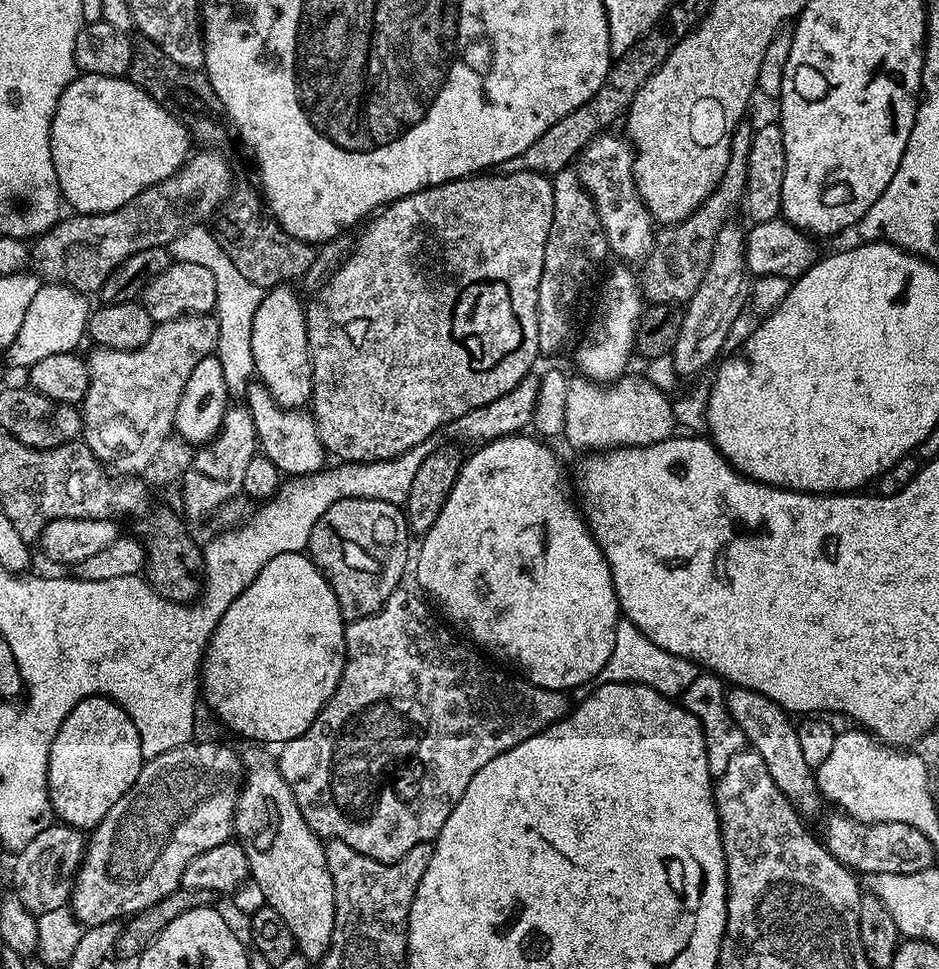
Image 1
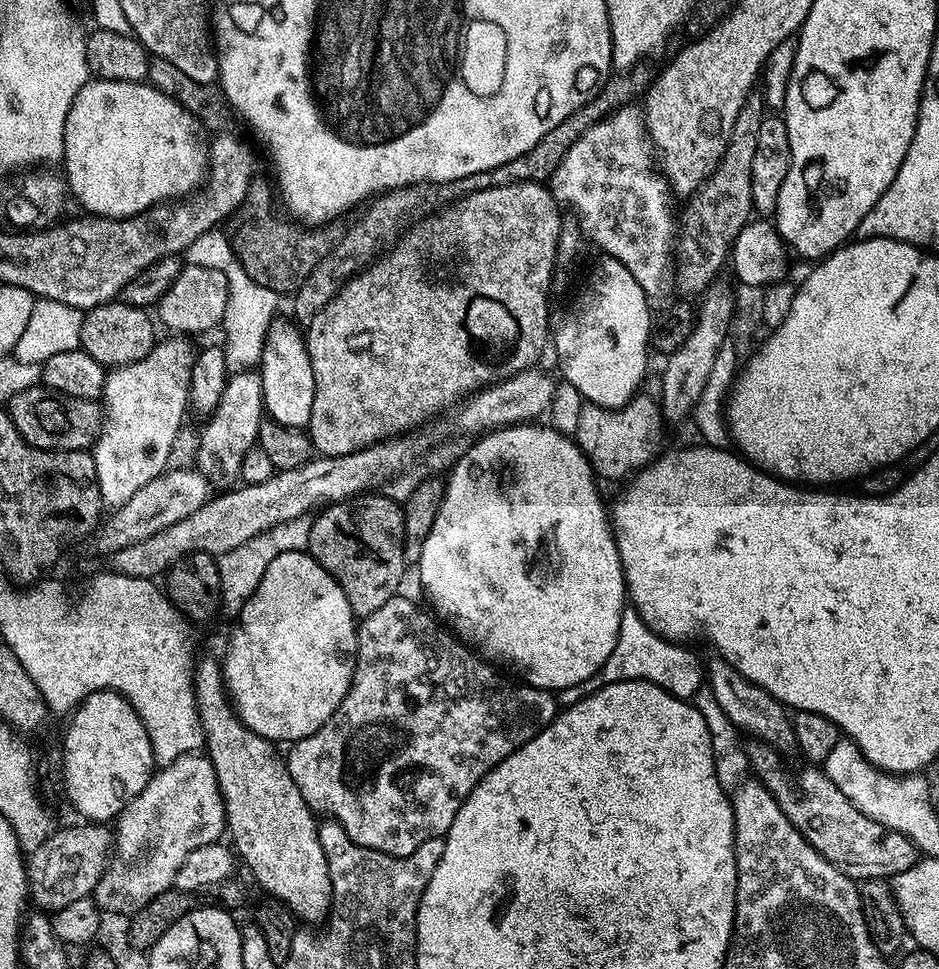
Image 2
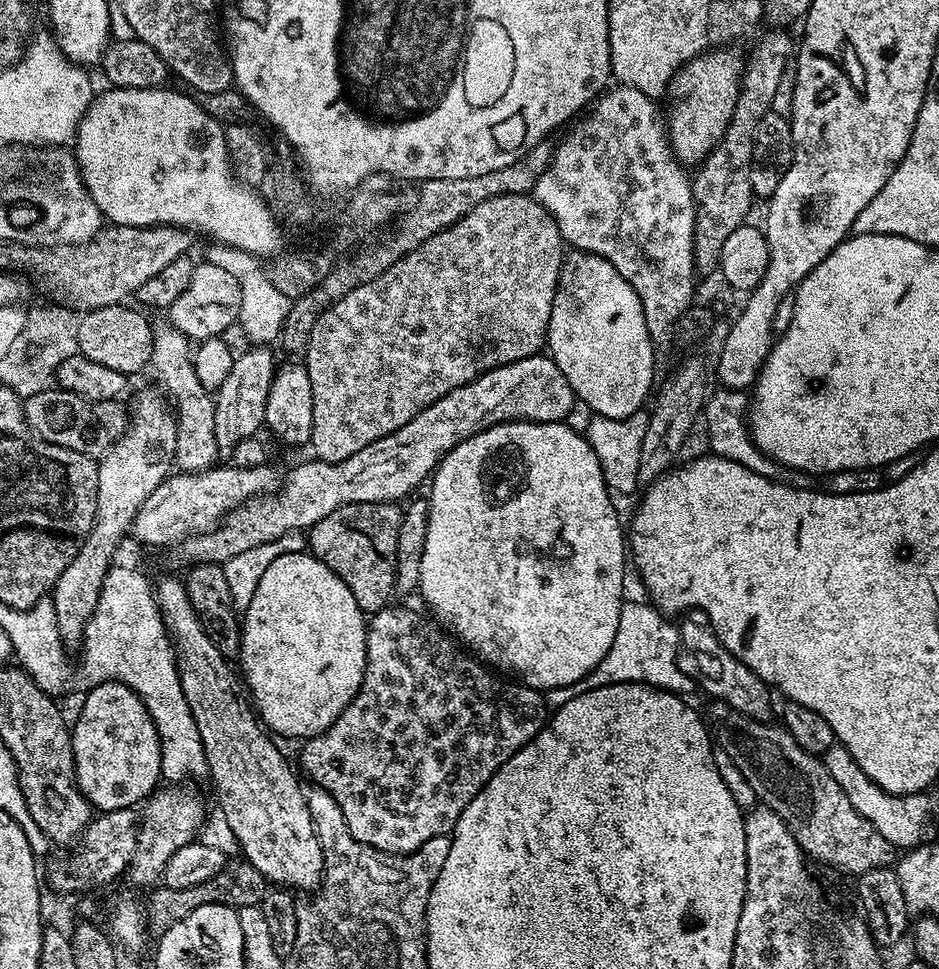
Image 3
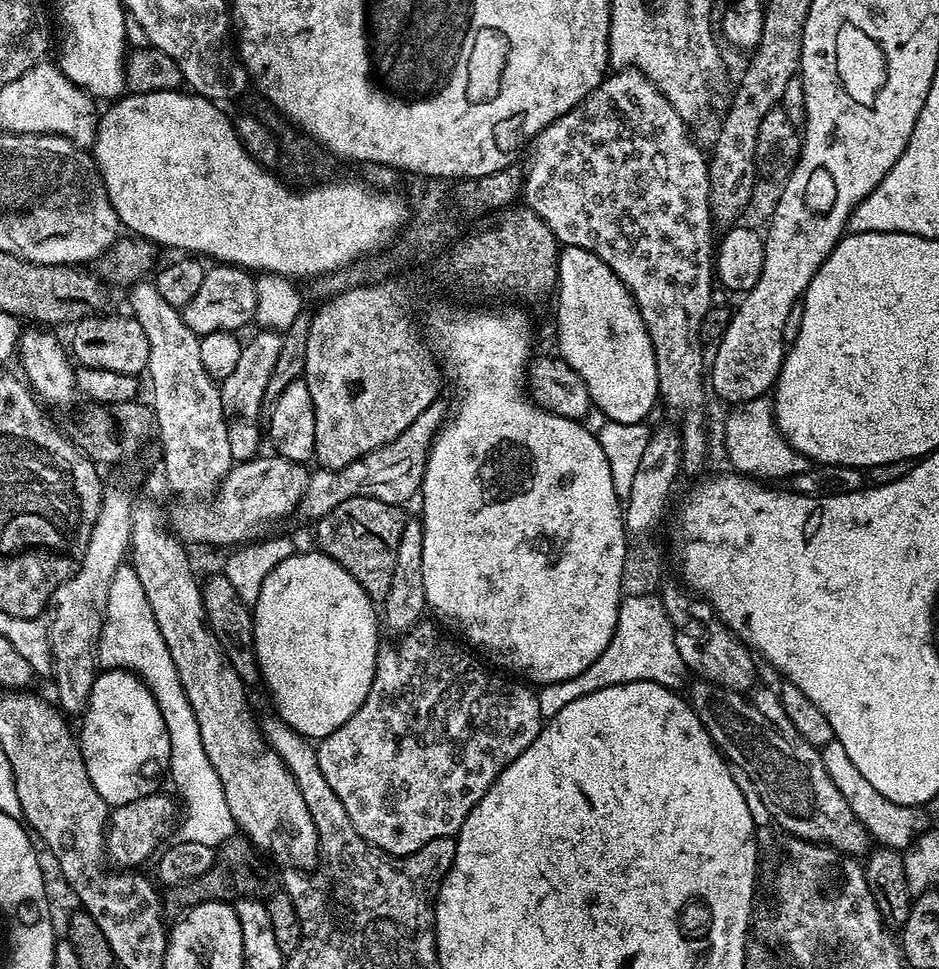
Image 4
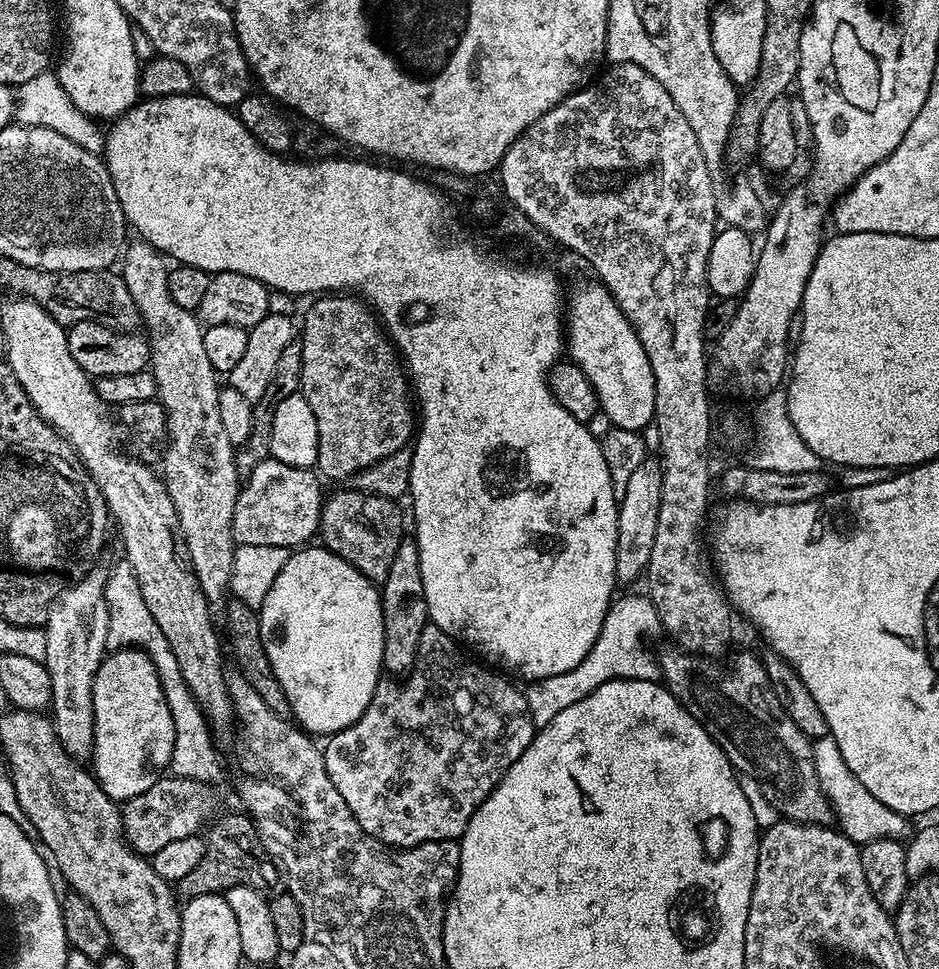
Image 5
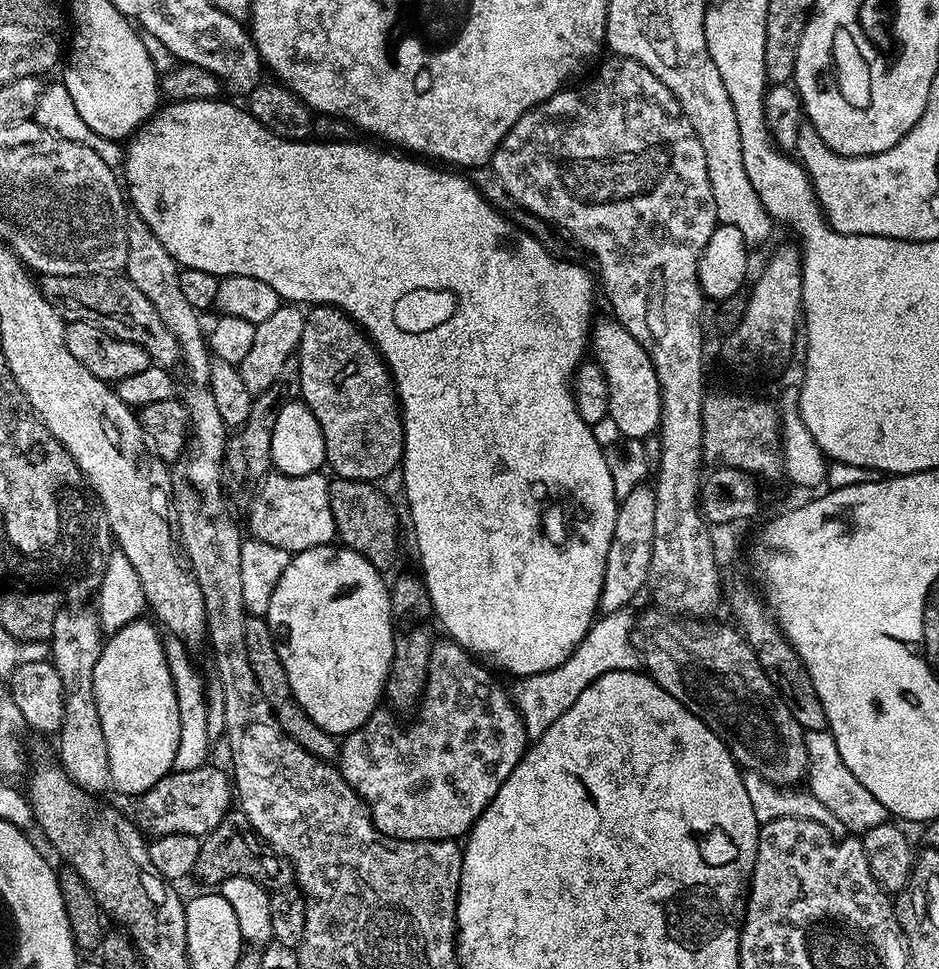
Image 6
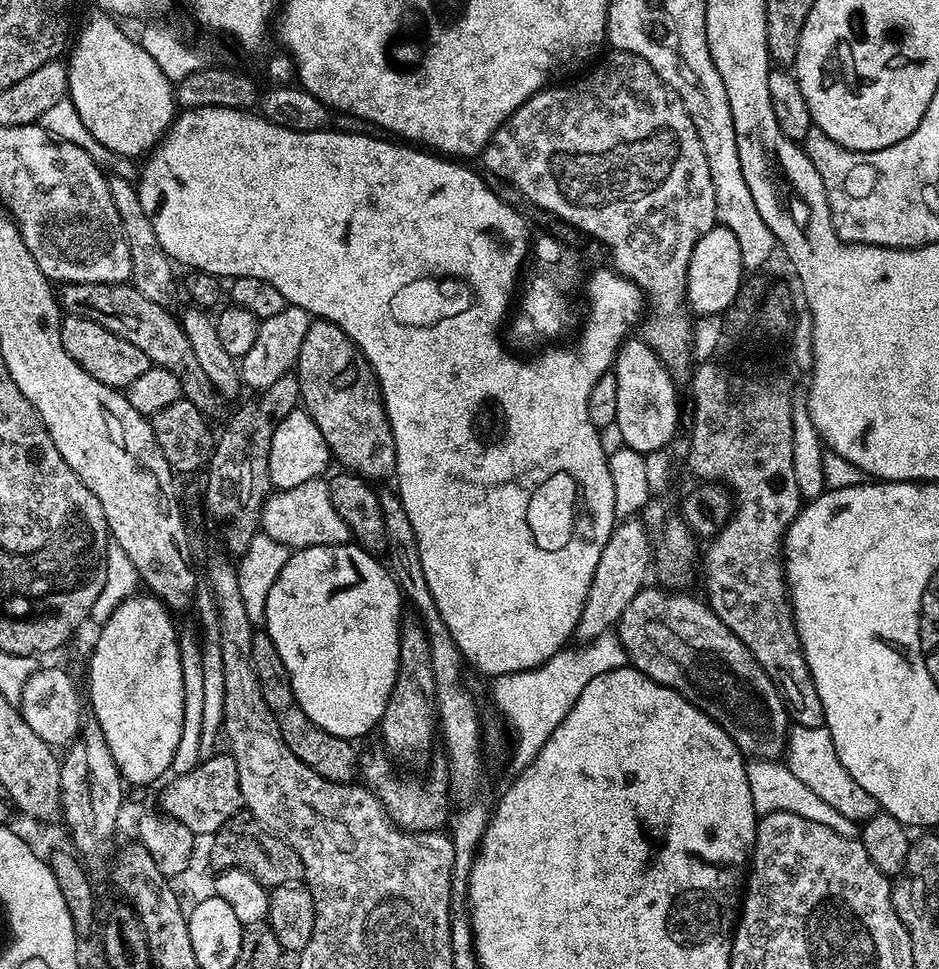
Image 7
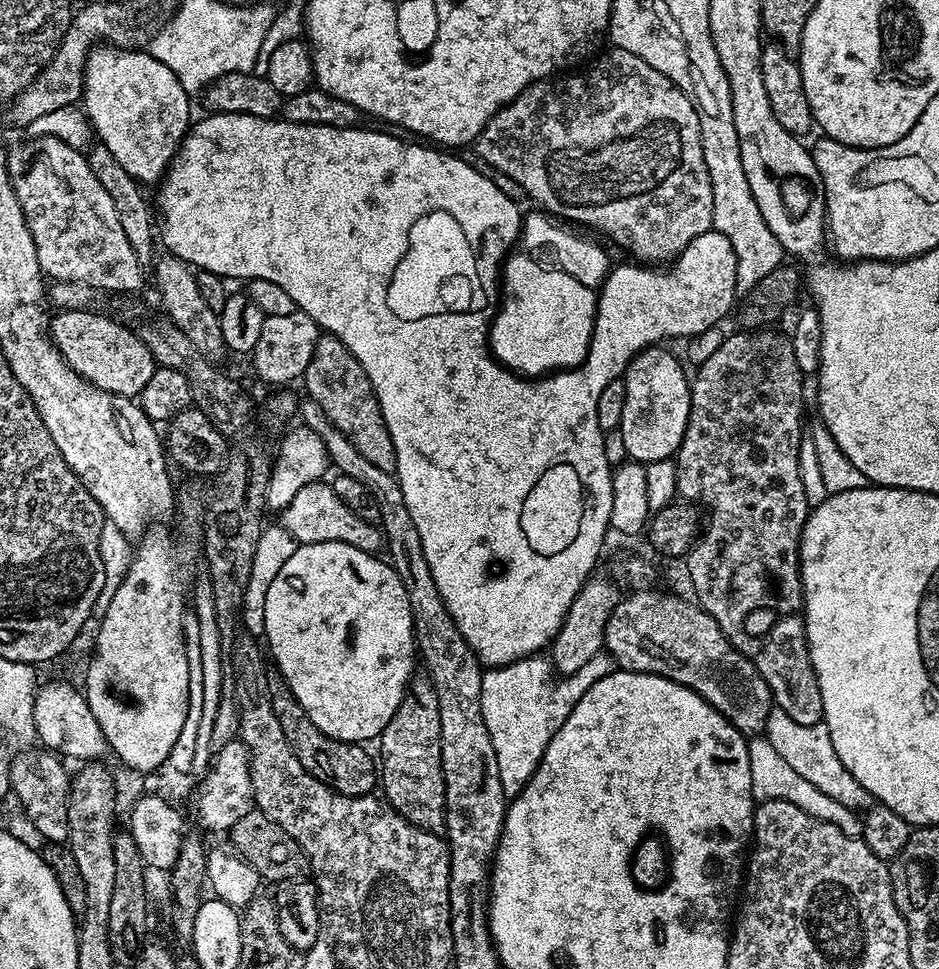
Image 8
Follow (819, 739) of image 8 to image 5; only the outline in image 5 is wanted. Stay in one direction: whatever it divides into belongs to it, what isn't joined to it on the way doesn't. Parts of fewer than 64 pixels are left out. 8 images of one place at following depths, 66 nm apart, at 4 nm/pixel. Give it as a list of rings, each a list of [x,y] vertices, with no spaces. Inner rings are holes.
[[[826,735],[813,743],[812,757],[818,782],[822,786],[824,797],[832,805],[832,815],[839,831],[861,846],[878,838],[901,839],[902,834],[896,830],[905,828],[906,817],[890,810],[886,802],[878,802],[878,798],[874,798],[874,794],[870,794],[870,790],[866,790],[866,786],[854,778],[854,770],[846,766],[846,758],[842,758],[842,750],[838,750],[838,742],[834,742],[832,735]]]

